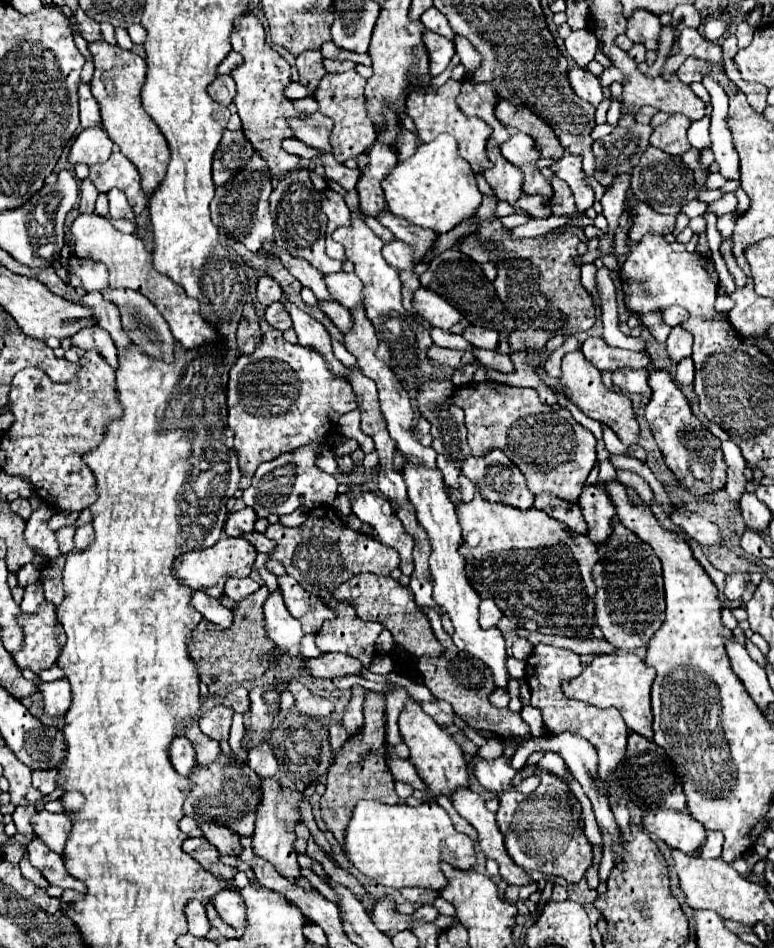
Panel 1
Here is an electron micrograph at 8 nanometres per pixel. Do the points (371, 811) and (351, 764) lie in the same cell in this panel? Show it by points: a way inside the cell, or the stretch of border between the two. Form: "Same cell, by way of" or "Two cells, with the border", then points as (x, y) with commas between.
Two cells, with the border (342, 845), (347, 824), (359, 800), (376, 800), (390, 805), (399, 803)

